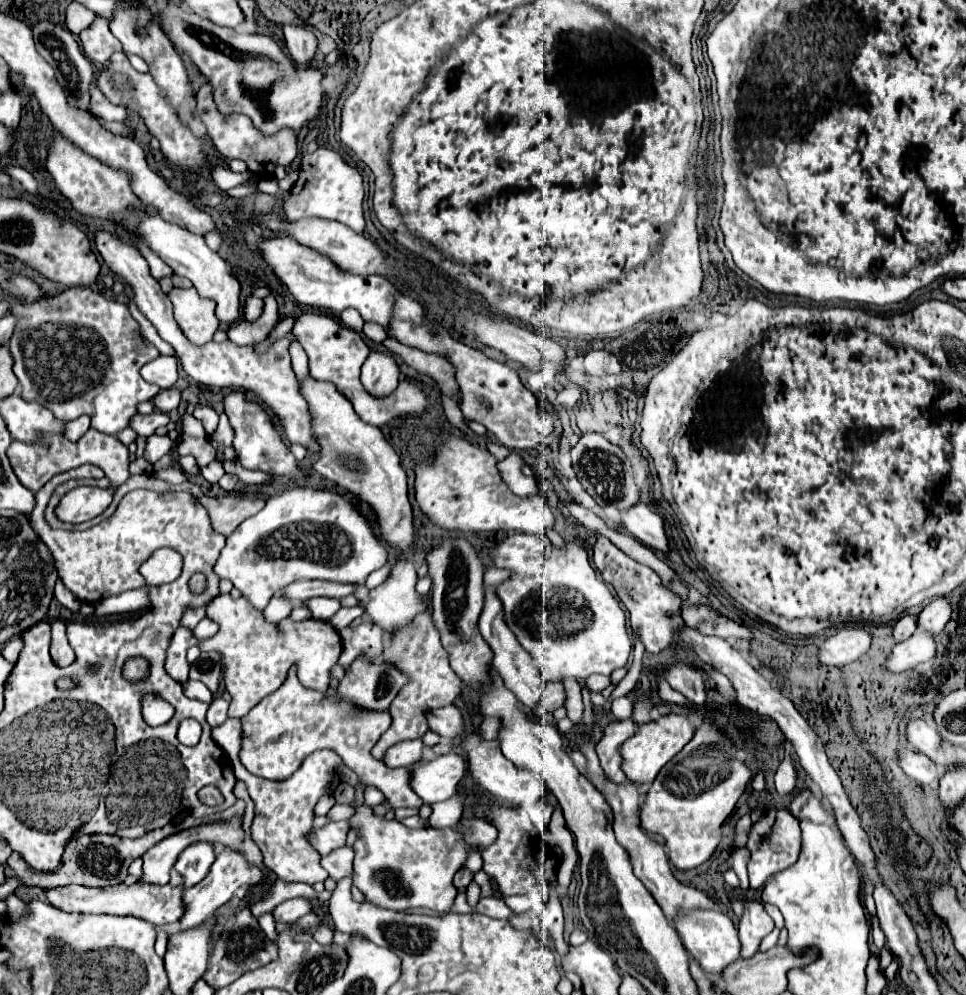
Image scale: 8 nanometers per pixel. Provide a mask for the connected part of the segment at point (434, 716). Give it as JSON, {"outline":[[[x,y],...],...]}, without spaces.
{"outline":[[[457,706],[439,708],[439,710],[431,712],[427,718],[429,718],[429,728],[433,732],[437,732],[441,738],[453,740],[457,736],[463,736],[463,732],[465,732],[463,716],[461,716]]]}

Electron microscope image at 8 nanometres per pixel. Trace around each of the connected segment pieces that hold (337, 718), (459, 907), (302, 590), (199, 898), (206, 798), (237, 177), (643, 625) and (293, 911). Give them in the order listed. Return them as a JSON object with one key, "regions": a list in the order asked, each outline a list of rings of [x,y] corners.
{"regions":[[[[289,672],[285,684],[275,694],[263,698],[247,716],[241,718],[241,722],[241,762],[255,776],[267,780],[287,780],[287,776],[291,776],[301,766],[303,758],[321,748],[331,748],[359,777],[360,783],[355,787],[355,805],[364,803],[364,789],[367,786],[375,786],[383,792],[393,808],[419,808],[423,804],[411,788],[411,770],[391,770],[371,756],[371,748],[375,746],[379,736],[391,726],[389,710],[367,710],[343,700],[337,692],[329,696],[317,690],[303,688],[295,672]]],[[[459,893],[455,899],[455,902],[449,912],[442,913],[442,916],[445,914],[455,912],[455,913],[479,913],[475,912],[475,907],[472,907],[468,904],[465,893]]],[[[301,580],[295,584],[289,584],[283,594],[291,598],[293,602],[303,602],[315,596],[333,596],[343,598],[355,592],[355,584],[339,584],[339,582],[327,582],[327,580]]],[[[221,846],[217,850],[217,860],[213,862],[211,872],[199,884],[187,888],[185,894],[183,894],[183,900],[185,900],[185,916],[179,922],[181,924],[181,930],[189,930],[189,928],[195,928],[195,926],[207,922],[207,918],[211,918],[213,912],[219,906],[223,906],[227,900],[231,900],[231,896],[235,894],[235,890],[239,886],[245,886],[245,884],[255,886],[255,884],[259,884],[261,878],[263,878],[263,872],[257,866],[249,864],[247,858],[241,852],[237,852],[233,848],[227,848],[227,846]]],[[[205,786],[199,790],[199,800],[207,806],[219,806],[223,802],[223,796],[215,786]]],[[[213,166],[211,168],[211,176],[215,180],[215,184],[221,188],[221,190],[229,190],[237,184],[243,184],[243,182],[249,182],[251,180],[251,174],[249,172],[243,172],[243,174],[235,174],[231,170],[225,170],[221,166]]],[[[597,538],[593,544],[593,562],[599,574],[607,584],[611,584],[619,596],[619,600],[625,604],[625,608],[631,614],[631,628],[633,638],[641,640],[647,652],[661,654],[673,646],[673,636],[681,628],[681,598],[673,592],[665,590],[661,584],[661,578],[645,564],[635,562],[627,554],[623,554],[613,542],[607,538]]],[[[291,898],[291,900],[285,900],[283,904],[279,904],[275,910],[273,910],[273,916],[275,916],[275,922],[297,922],[301,916],[305,914],[311,914],[313,912],[313,904],[305,898]]]]}

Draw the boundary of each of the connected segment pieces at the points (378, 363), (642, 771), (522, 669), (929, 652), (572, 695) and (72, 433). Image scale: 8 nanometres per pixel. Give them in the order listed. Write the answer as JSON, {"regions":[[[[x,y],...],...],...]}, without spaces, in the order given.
{"regions":[[[[371,352],[361,368],[361,382],[373,396],[387,396],[397,388],[399,366],[387,352]]],[[[667,714],[661,716],[655,722],[647,722],[639,728],[637,734],[631,736],[631,740],[627,740],[627,744],[623,744],[621,748],[621,756],[623,756],[623,770],[627,774],[629,780],[637,782],[637,784],[647,784],[653,782],[659,774],[659,770],[677,754],[683,750],[683,746],[693,738],[695,734],[695,724],[689,720],[687,714]]],[[[495,586],[485,588],[485,608],[483,608],[481,616],[479,616],[479,630],[481,630],[483,638],[485,638],[485,642],[491,646],[493,654],[495,654],[493,666],[499,668],[499,674],[503,676],[507,688],[517,696],[517,700],[525,706],[525,710],[529,710],[533,714],[537,710],[539,702],[541,702],[541,696],[543,696],[543,680],[541,680],[539,670],[535,668],[531,656],[527,652],[523,652],[523,648],[515,640],[515,634],[505,624],[503,606],[501,606],[501,600],[497,598]]],[[[917,630],[915,636],[911,636],[905,642],[899,642],[891,650],[891,656],[887,658],[887,668],[891,672],[905,672],[921,662],[931,660],[935,654],[937,654],[935,634]]],[[[563,680],[565,690],[567,690],[567,716],[569,720],[573,720],[573,724],[579,720],[579,716],[583,714],[583,702],[581,702],[581,686],[575,680]]],[[[81,416],[79,420],[67,422],[67,432],[65,432],[65,436],[67,436],[71,442],[77,442],[87,430],[89,430],[89,420],[87,420],[87,416]]]]}

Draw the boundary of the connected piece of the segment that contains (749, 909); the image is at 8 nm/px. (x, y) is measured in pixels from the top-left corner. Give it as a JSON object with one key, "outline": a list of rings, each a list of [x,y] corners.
{"outline":[[[745,902],[745,912],[741,916],[737,930],[739,930],[739,940],[743,944],[741,958],[751,958],[753,954],[759,952],[761,940],[773,930],[773,920],[763,910],[763,904]]]}

